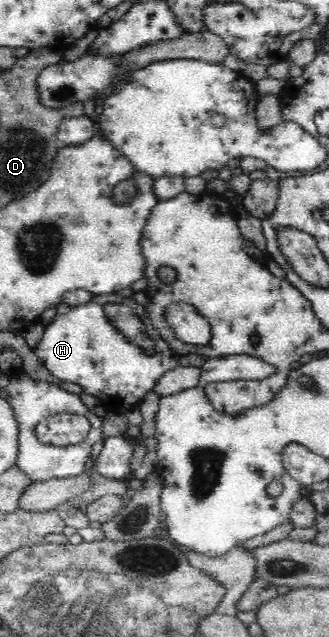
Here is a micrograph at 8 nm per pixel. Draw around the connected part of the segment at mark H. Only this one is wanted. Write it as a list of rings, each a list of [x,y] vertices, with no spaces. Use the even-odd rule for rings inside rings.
[[[106,294],[94,295],[89,303],[73,306],[69,312],[55,315],[55,319],[45,328],[34,352],[41,365],[49,369],[59,382],[71,381],[81,385],[85,393],[94,395],[105,406],[117,412],[139,405],[145,395],[155,389],[161,375],[178,366],[177,359],[180,356],[161,338],[144,305],[135,302],[133,297],[120,298]],[[113,299],[118,299],[135,309],[149,338],[155,342],[153,355],[147,355],[144,349],[129,343],[107,319],[103,306]]]

